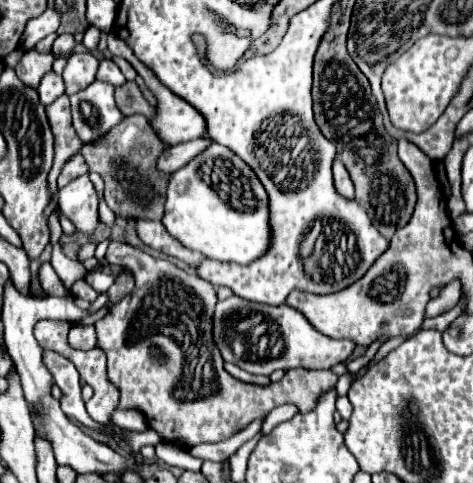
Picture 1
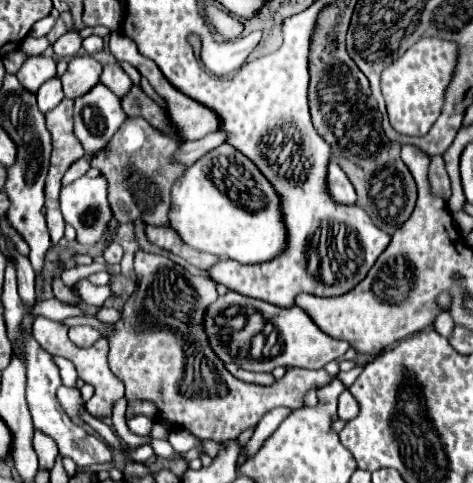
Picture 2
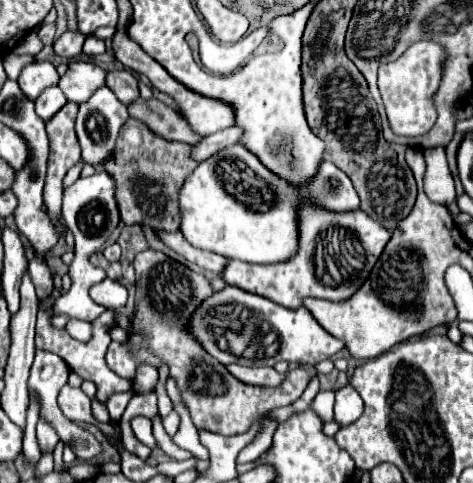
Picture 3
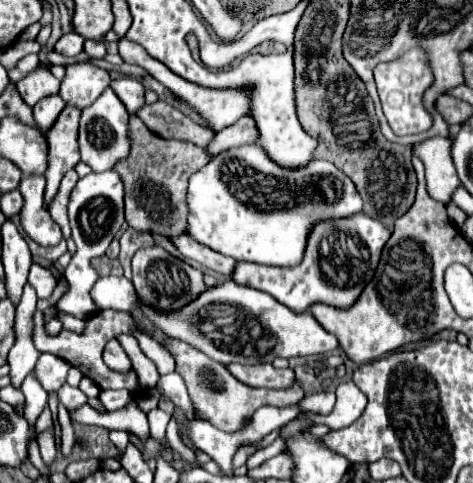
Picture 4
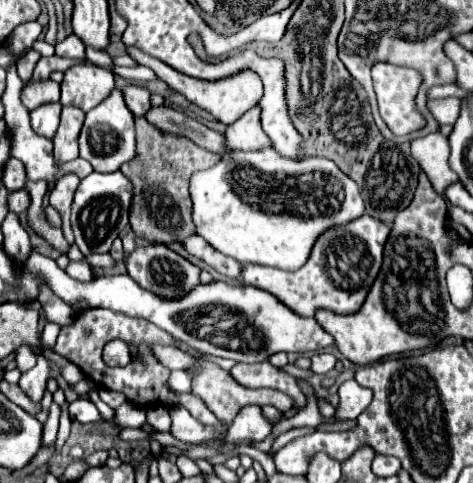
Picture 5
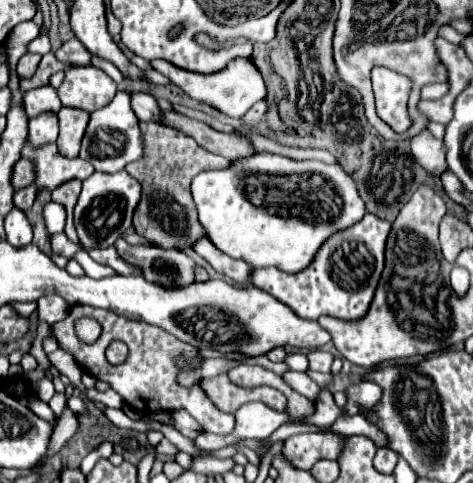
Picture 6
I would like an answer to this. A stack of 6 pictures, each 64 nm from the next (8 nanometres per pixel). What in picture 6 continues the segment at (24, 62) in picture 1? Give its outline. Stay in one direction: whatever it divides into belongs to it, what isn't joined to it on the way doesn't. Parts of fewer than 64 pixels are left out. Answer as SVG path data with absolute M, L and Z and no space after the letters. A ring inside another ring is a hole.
M46 84L46 86L24 92L24 108L26 108L28 118L34 118L40 112L58 112L62 104L60 104L56 88Z

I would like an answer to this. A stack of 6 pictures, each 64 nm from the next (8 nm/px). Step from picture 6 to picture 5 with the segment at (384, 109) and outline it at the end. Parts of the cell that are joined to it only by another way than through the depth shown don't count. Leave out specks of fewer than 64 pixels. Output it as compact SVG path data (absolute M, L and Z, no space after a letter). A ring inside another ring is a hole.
M376 64L372 68L372 80L374 80L374 90L378 96L378 106L384 122L396 136L406 136L410 132L416 132L426 126L426 120L422 112L416 108L416 94L422 84L420 72L414 68L406 66L396 66L396 64Z

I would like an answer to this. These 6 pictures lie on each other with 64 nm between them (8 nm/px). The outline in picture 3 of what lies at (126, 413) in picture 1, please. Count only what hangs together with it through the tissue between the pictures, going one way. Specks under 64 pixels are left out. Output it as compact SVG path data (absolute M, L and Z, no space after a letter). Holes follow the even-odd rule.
M136 416L136 418L132 420L132 430L134 430L134 436L136 436L142 444L146 444L148 448L158 448L158 442L156 442L156 438L154 438L154 434L152 434L152 422L150 422L148 418Z

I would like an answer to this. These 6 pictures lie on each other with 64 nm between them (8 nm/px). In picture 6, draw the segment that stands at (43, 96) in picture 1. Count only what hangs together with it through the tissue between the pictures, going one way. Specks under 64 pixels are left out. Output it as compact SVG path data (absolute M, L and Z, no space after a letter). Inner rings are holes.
M44 114L44 116L32 118L28 128L30 128L30 142L34 146L56 142L56 136L58 136L58 116L56 114Z

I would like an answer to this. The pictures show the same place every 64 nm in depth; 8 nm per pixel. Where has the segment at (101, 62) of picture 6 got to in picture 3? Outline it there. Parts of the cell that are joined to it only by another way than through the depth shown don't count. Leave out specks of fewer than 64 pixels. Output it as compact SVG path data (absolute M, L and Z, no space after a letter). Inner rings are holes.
M88 36L88 38L86 38L86 42L84 42L84 52L86 52L88 56L104 54L104 40L94 38L94 36Z

